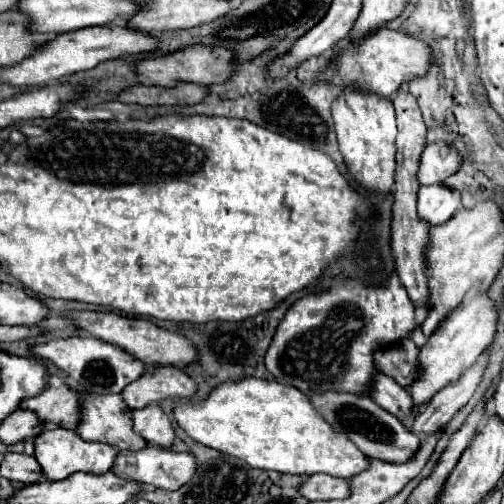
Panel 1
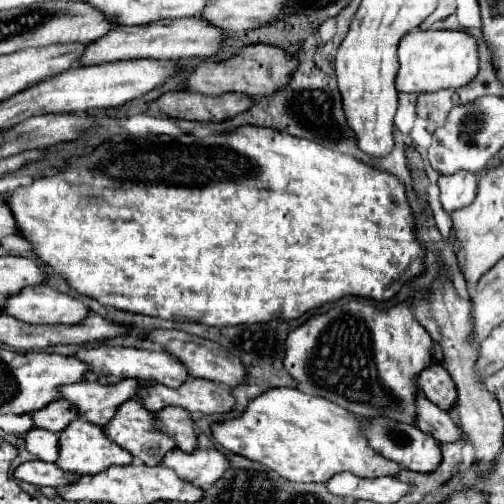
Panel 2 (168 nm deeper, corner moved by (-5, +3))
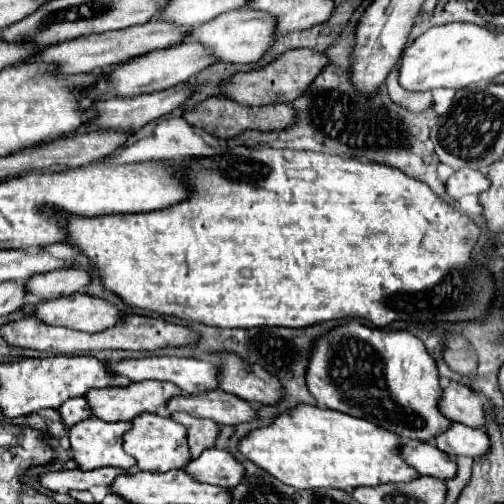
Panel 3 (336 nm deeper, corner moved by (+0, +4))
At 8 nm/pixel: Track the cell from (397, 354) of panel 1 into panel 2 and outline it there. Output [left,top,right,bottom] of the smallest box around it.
[416,361,456,409]

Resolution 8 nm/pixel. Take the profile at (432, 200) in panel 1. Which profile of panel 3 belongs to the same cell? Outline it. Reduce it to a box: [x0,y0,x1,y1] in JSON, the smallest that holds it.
[447,168,491,200]

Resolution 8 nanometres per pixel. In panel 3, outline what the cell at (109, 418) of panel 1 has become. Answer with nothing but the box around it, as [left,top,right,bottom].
[123,414,191,472]

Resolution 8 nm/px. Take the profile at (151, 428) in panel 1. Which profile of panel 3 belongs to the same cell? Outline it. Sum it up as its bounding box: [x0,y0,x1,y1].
[173,412,219,458]

